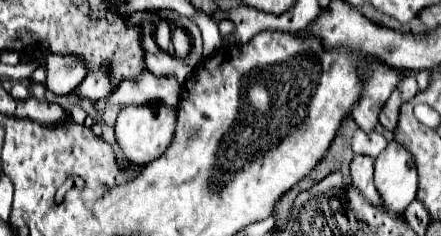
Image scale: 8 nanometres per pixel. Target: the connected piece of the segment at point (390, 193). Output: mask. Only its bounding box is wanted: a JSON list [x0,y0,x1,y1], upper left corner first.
[376,143,416,215]

